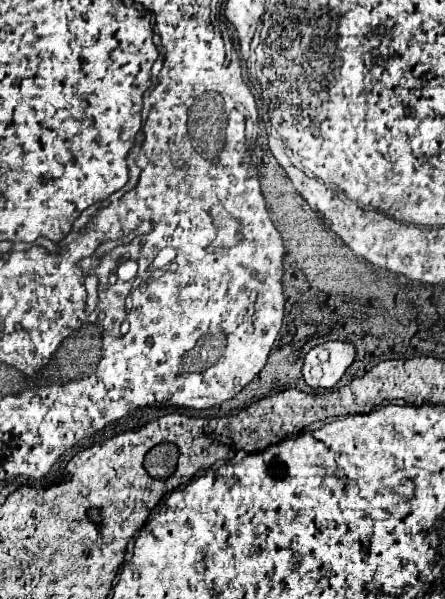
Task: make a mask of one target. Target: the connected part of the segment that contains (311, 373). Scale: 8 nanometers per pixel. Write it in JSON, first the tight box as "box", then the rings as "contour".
{"box":[304,341,354,389],"contour":[[[326,341],[312,347],[304,357],[304,381],[314,389],[334,387],[354,361],[354,353],[354,347],[342,341]]]}

